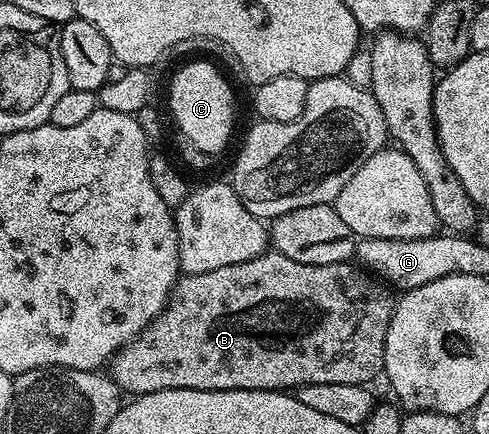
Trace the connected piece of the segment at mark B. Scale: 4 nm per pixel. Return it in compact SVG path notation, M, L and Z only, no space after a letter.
M265 250L258 258L250 258L246 262L234 262L234 266L218 266L218 270L206 270L202 274L181 275L168 295L168 305L164 307L141 330L125 348L120 349L110 361L112 381L121 393L133 397L145 396L158 390L206 390L207 392L229 392L230 390L246 390L247 392L278 392L295 390L310 382L350 382L351 384L371 385L371 380L384 371L384 343L386 330L392 321L394 296L375 275L352 262L343 264L307 264L294 262L294 258L286 258L286 254L275 250Z

